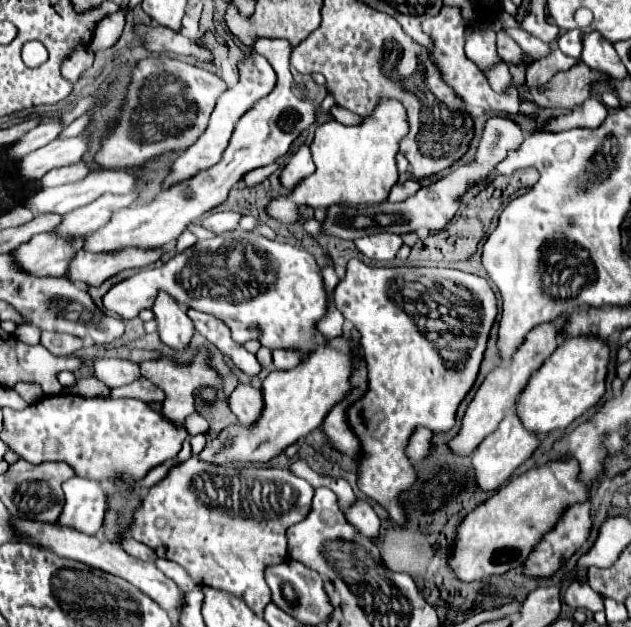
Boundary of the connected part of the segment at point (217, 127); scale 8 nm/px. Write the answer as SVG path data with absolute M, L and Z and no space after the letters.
M251 49L249 55L247 55L243 61L239 61L237 67L239 67L239 79L237 79L237 83L235 83L233 87L229 87L229 89L219 97L217 107L215 107L215 111L211 113L211 119L209 119L209 125L207 125L205 133L203 133L189 149L185 149L185 151L177 157L177 161L173 163L173 169L171 169L171 173L169 173L169 177L165 179L163 187L173 185L175 181L183 181L183 179L195 175L197 171L215 165L215 163L221 159L221 155L223 155L223 151L225 151L225 147L227 147L229 137L231 137L231 133L233 133L235 123L239 121L239 117L241 117L247 109L251 109L259 99L263 99L265 95L269 95L269 93L273 91L273 87L275 87L275 83L277 83L275 71L271 69L269 61L267 61L263 55L259 55L255 49Z

